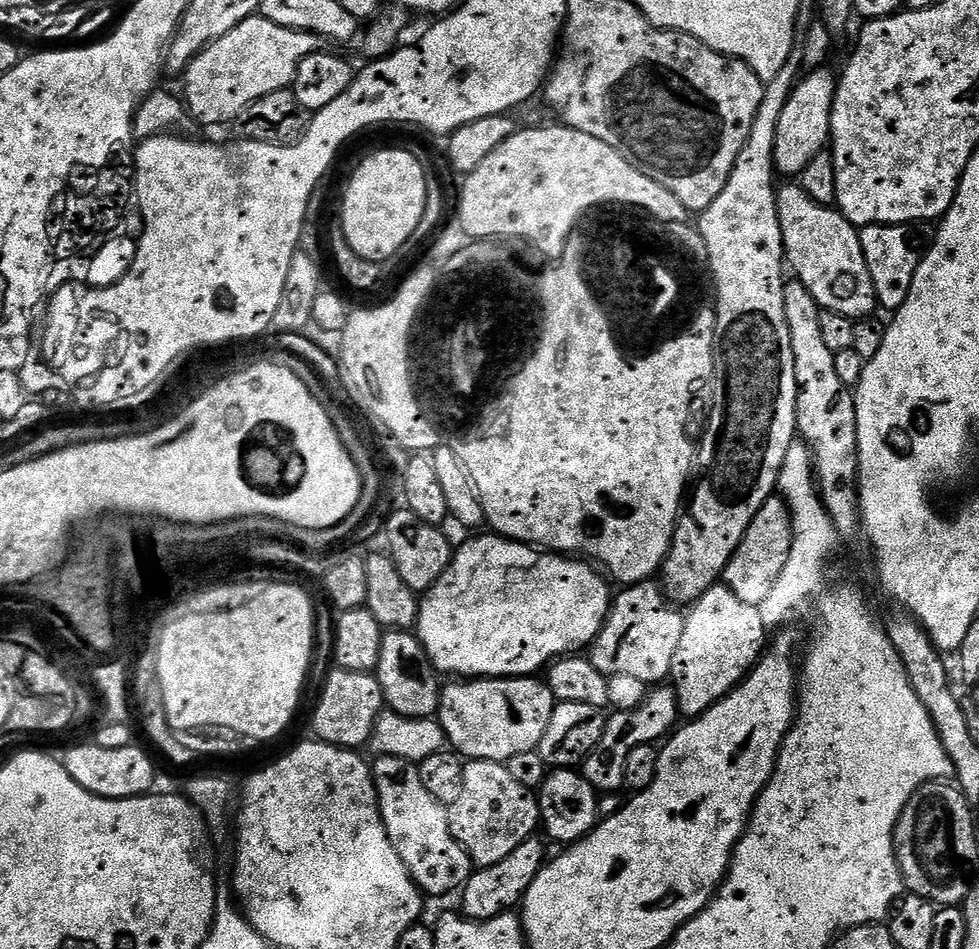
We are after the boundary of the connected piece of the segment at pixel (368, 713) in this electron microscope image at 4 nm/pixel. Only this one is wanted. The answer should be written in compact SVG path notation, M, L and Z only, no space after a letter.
M336 668L329 674L320 692L320 701L312 712L315 739L336 748L363 749L363 744L365 747L371 741L374 726L385 708L382 686L373 673Z

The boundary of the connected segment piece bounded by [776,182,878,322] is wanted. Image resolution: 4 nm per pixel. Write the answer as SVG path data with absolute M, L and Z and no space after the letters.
M784 182L784 185L781 183L777 187L776 205L782 226L786 264L791 271L792 268L796 271L793 272L795 279L804 283L806 290L810 290L821 309L848 316L853 322L871 317L875 313L872 311L877 311L878 308L876 291L870 278L870 270L866 266L866 258L862 254L862 242L857 225L851 224L835 207L813 202L810 194L806 194L806 190L802 190L796 182Z

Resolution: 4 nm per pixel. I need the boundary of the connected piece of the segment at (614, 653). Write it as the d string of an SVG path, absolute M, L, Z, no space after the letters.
M655 579L629 584L615 593L602 630L586 655L594 670L606 677L627 674L646 685L659 685L672 675L674 654L678 654L678 645L682 643L684 618L685 613L669 599Z

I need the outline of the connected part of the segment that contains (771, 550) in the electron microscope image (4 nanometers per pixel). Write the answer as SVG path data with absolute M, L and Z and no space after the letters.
M774 494L766 502L762 502L762 510L758 510L758 514L754 514L754 522L750 522L750 526L746 526L746 534L742 534L742 542L738 542L738 550L734 550L724 571L722 582L730 590L734 590L734 594L738 594L738 598L742 598L742 602L750 602L750 606L759 608L762 602L766 602L770 590L774 590L774 582L778 582L778 576L785 569L791 550L792 510L783 496Z

